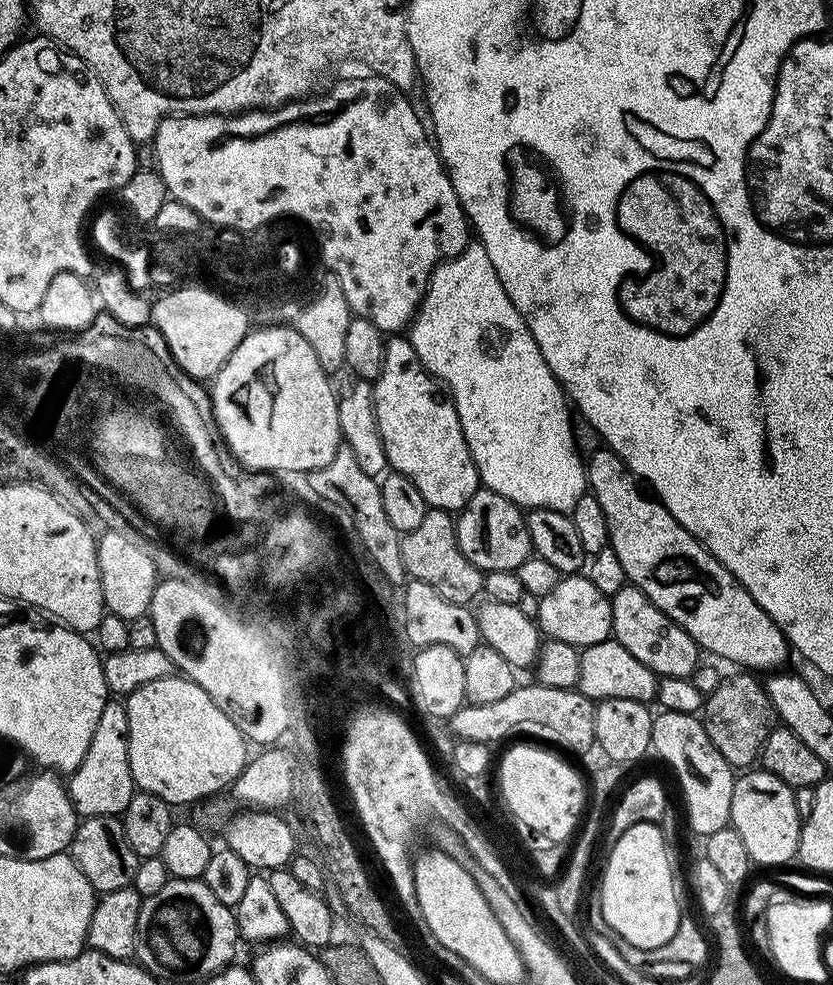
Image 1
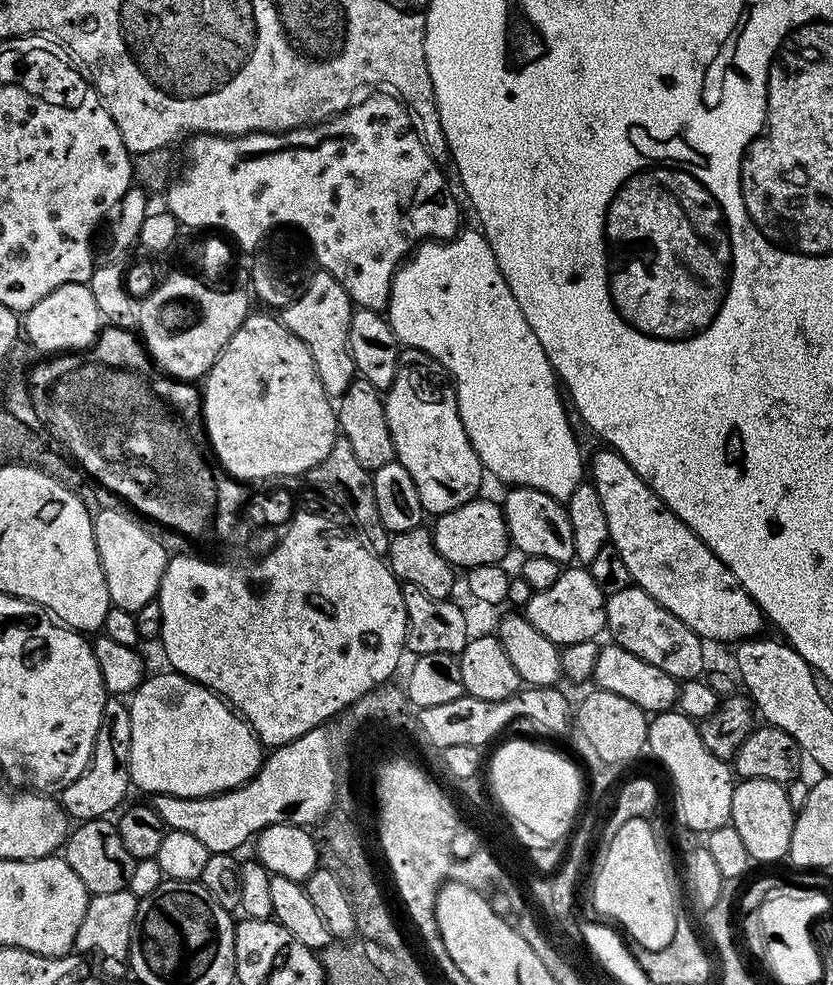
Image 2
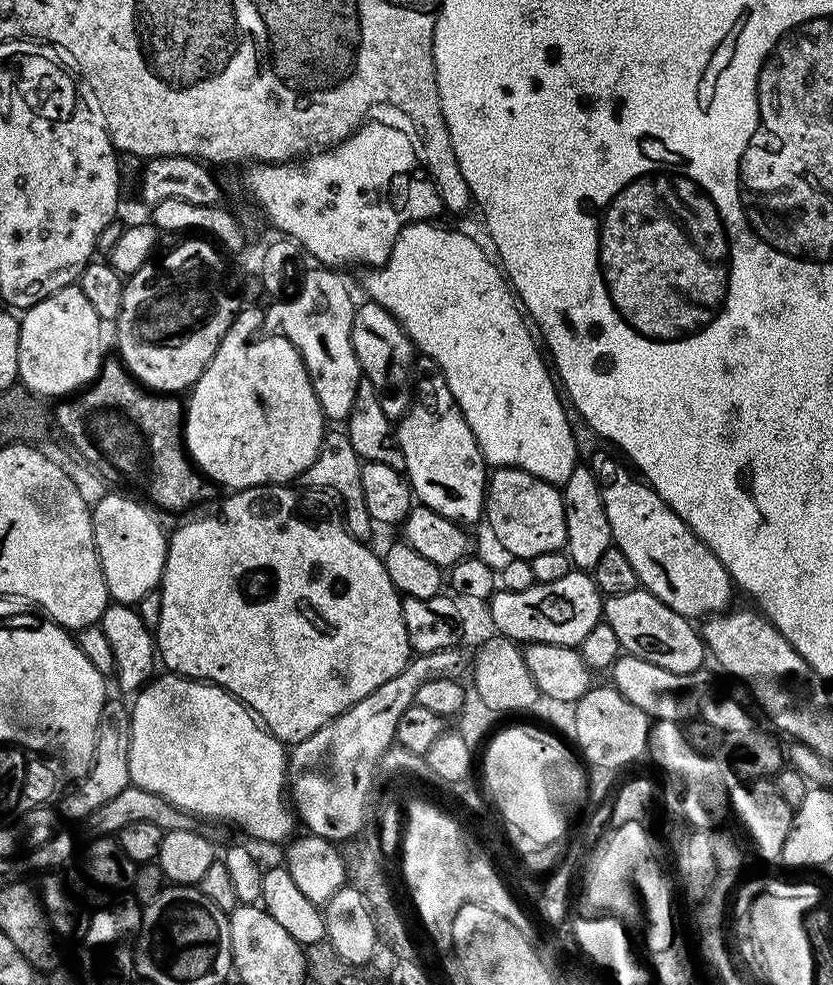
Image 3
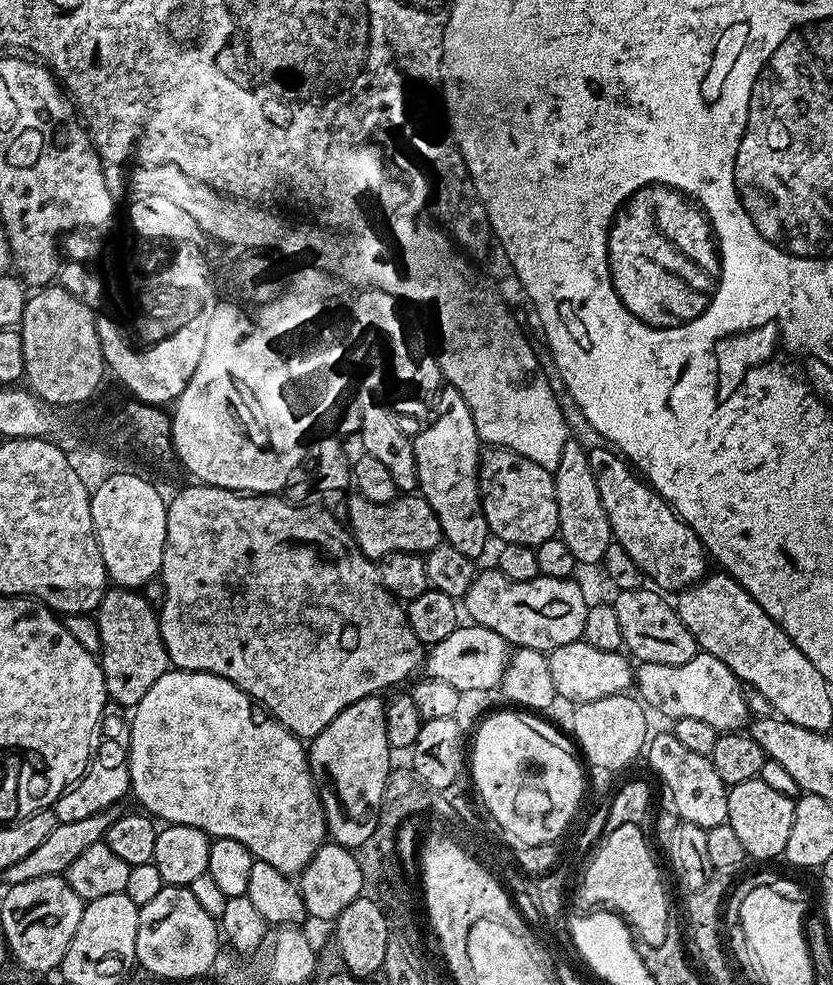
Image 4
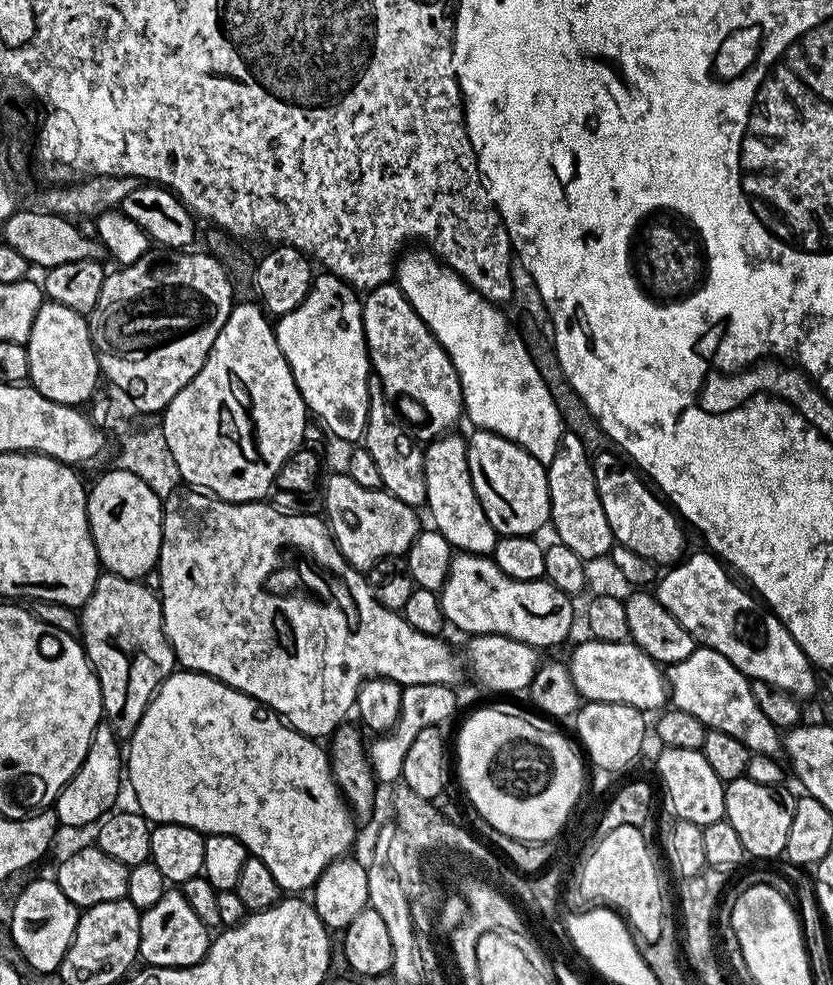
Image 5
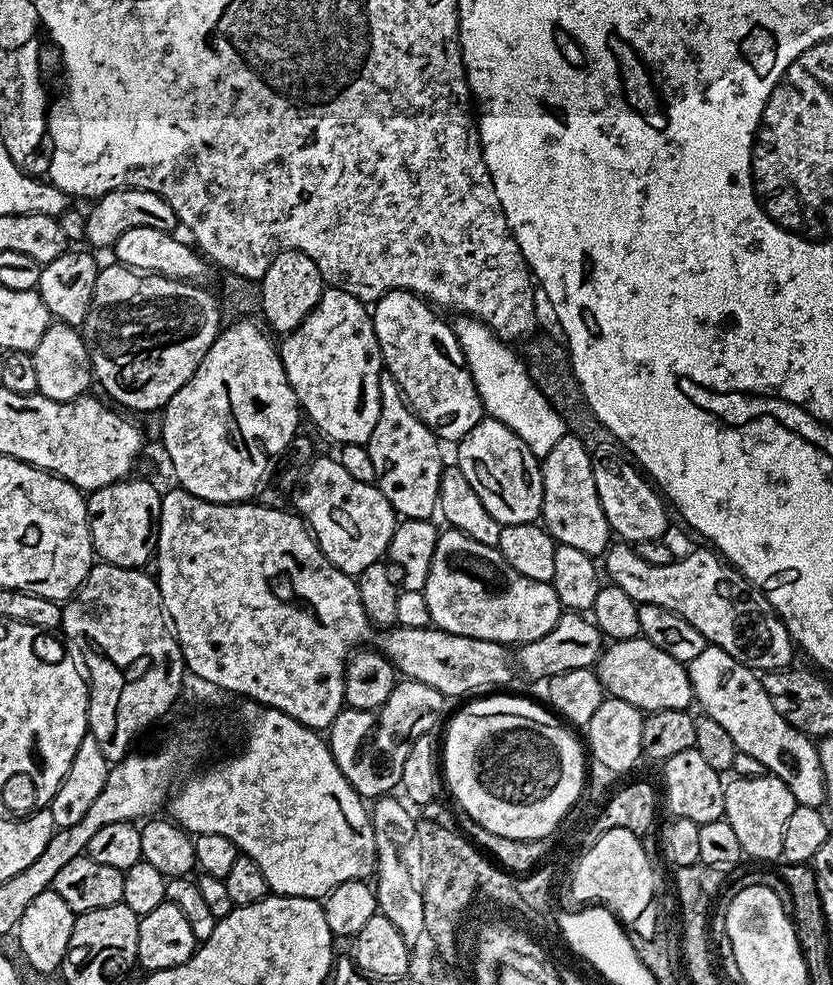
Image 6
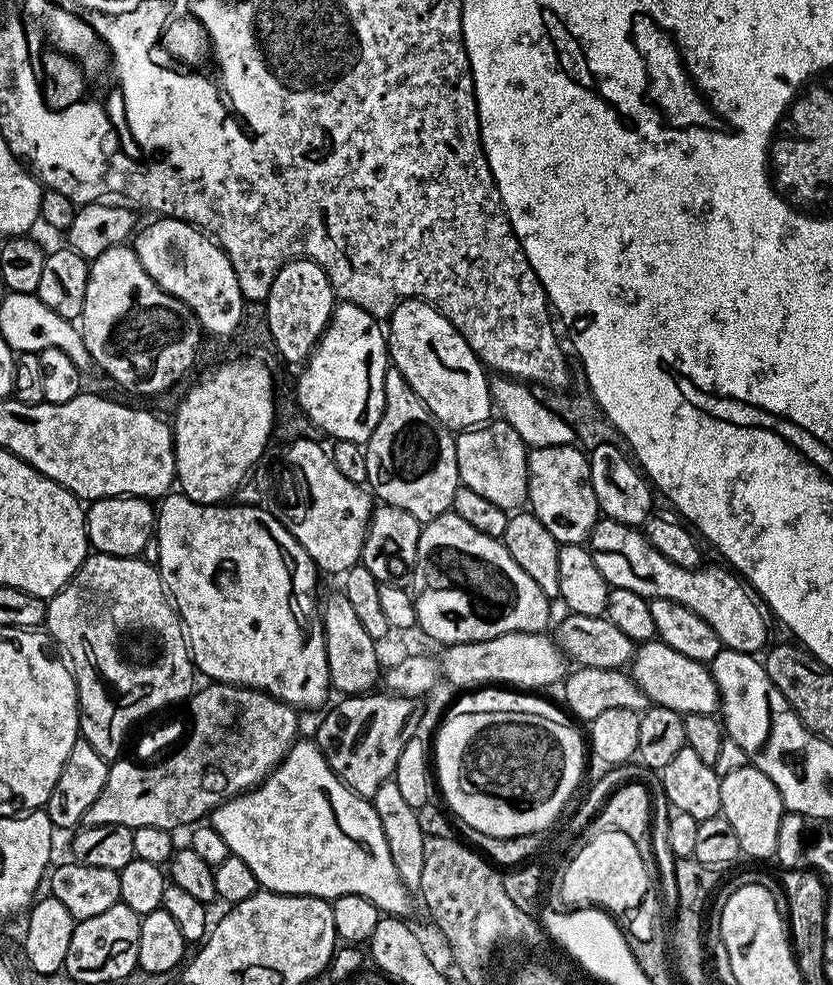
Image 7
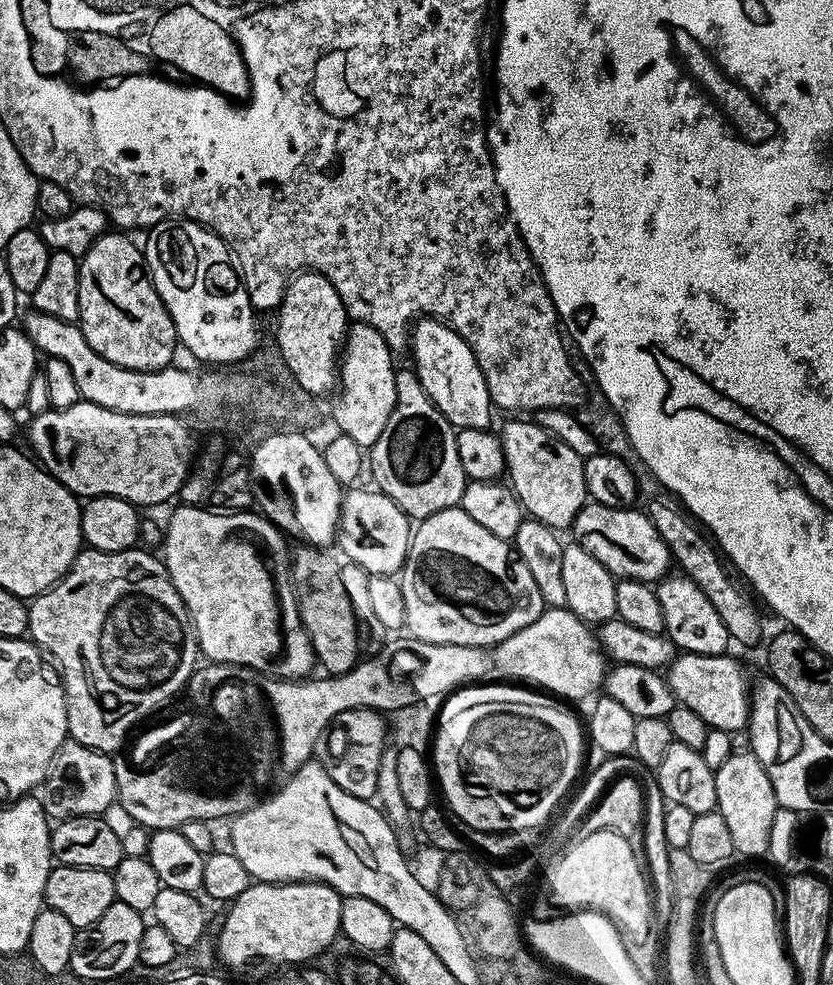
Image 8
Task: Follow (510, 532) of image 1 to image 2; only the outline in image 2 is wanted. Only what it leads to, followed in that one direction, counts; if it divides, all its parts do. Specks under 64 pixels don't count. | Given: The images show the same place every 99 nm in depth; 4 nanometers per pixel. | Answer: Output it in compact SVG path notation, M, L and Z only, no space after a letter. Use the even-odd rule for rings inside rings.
M477 498L466 502L458 510L439 513L436 525L431 525L432 541L446 563L456 570L469 570L487 564L499 565L510 552L508 527L503 507L492 500Z

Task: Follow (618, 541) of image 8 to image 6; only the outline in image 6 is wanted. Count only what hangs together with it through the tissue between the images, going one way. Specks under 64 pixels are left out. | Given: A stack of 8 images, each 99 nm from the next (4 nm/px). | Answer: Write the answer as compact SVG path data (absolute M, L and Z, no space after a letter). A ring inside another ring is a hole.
M616 542L604 553L602 568L607 579L626 590L637 604L662 606L686 618L686 622L690 622L690 626L694 626L711 647L726 650L730 658L748 668L771 670L789 667L793 663L794 641L787 626L749 580L725 563L715 551L704 548L690 553L685 560L676 558L670 564L654 564L636 553L631 543Z

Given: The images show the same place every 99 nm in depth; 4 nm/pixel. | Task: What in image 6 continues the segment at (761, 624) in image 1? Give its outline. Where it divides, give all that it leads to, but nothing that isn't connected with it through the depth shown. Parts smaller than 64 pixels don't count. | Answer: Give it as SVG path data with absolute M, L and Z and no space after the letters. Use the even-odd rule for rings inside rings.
M597 455L592 461L594 486L598 486L598 502L602 502L608 527L615 535L617 532L620 535L617 537L624 542L661 539L668 528L665 501L661 493L641 475L637 465L625 460L619 460L616 456Z

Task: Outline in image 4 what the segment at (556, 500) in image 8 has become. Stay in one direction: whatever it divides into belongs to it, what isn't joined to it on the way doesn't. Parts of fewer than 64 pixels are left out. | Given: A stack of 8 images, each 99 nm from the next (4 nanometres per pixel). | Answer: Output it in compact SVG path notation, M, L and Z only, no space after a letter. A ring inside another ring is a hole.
M569 439L562 450L562 462L558 462L554 473L556 481L556 497L558 498L559 539L570 546L577 565L599 565L604 559L606 550L614 542L612 527L606 518L606 510L602 510L602 498L598 494L598 486L588 461L589 449L583 448L579 442Z

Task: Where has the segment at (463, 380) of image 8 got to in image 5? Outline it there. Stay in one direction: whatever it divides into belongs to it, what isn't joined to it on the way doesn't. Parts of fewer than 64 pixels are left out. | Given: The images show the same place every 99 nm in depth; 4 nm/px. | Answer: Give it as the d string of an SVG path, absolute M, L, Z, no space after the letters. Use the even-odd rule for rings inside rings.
M389 282L371 289L363 297L362 303L362 326L366 334L366 346L368 347L368 360L372 363L372 370L375 376L380 379L385 392L389 397L405 396L408 400L413 400L418 407L424 411L424 428L429 432L429 437L439 438L451 433L452 428L464 416L464 399L462 398L462 386L446 350L434 338L434 334L418 318L414 306L402 294L402 290L395 282Z

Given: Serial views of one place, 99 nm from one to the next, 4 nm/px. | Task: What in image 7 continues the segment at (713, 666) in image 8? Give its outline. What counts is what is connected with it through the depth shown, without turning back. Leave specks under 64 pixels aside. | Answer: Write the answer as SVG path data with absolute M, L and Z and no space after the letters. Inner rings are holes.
M658 638L647 640L635 649L630 675L657 708L669 708L681 714L713 714L717 711L720 692L711 671L701 661L686 658L686 654L678 654L678 650L670 650L670 646Z

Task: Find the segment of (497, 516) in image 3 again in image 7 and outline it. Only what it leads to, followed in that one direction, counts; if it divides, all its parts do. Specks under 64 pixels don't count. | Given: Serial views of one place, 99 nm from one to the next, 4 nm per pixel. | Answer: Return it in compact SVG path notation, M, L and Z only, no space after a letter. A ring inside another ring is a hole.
M503 420L463 429L456 436L455 444L461 485L474 490L474 494L482 494L482 498L494 502L494 506L505 510L519 509L528 498L528 453L523 438Z

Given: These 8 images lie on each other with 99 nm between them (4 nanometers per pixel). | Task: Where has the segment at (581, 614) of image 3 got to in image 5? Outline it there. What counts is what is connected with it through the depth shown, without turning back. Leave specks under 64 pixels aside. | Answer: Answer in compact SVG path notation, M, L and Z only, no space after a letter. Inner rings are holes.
M469 552L453 555L448 577L438 595L445 621L451 627L453 624L458 631L468 632L469 637L486 634L509 636L518 642L526 642L537 650L545 650L544 648L552 648L555 644L562 643L572 632L572 619L575 616L577 619L578 616L578 612L572 609L573 597L555 588L549 580L515 580L502 574L491 556L475 556Z

